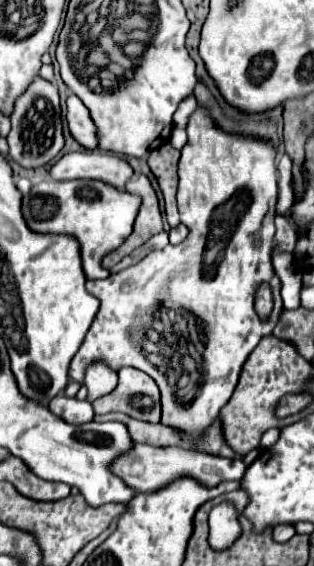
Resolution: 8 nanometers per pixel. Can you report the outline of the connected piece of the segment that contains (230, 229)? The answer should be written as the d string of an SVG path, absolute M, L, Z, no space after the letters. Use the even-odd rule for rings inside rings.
M198 106L190 116L186 132L188 144L182 148L176 198L180 220L190 228L190 234L182 244L168 244L164 250L150 252L136 266L110 274L104 280L86 282L88 292L100 300L100 310L80 350L72 358L68 374L82 384L86 368L94 362L104 362L114 372L126 366L146 372L156 380L162 392L162 424L180 428L186 438L190 438L202 434L202 430L218 418L220 408L232 396L248 354L256 348L260 336L272 334L284 308L280 298L282 284L270 260L276 230L274 226L264 224L264 218L274 218L278 198L278 168L272 140L224 132L214 124L204 106ZM212 226L220 256L218 260L208 262L206 252L212 238ZM260 282L272 284L274 310L268 322L260 322L254 312L254 290ZM161 306L194 310L194 314L206 322L206 386L198 390L198 398L194 398L190 406L178 406L178 402L174 402L174 390L170 390L166 376L152 362L146 362L142 354L142 336L150 329L154 312Z

